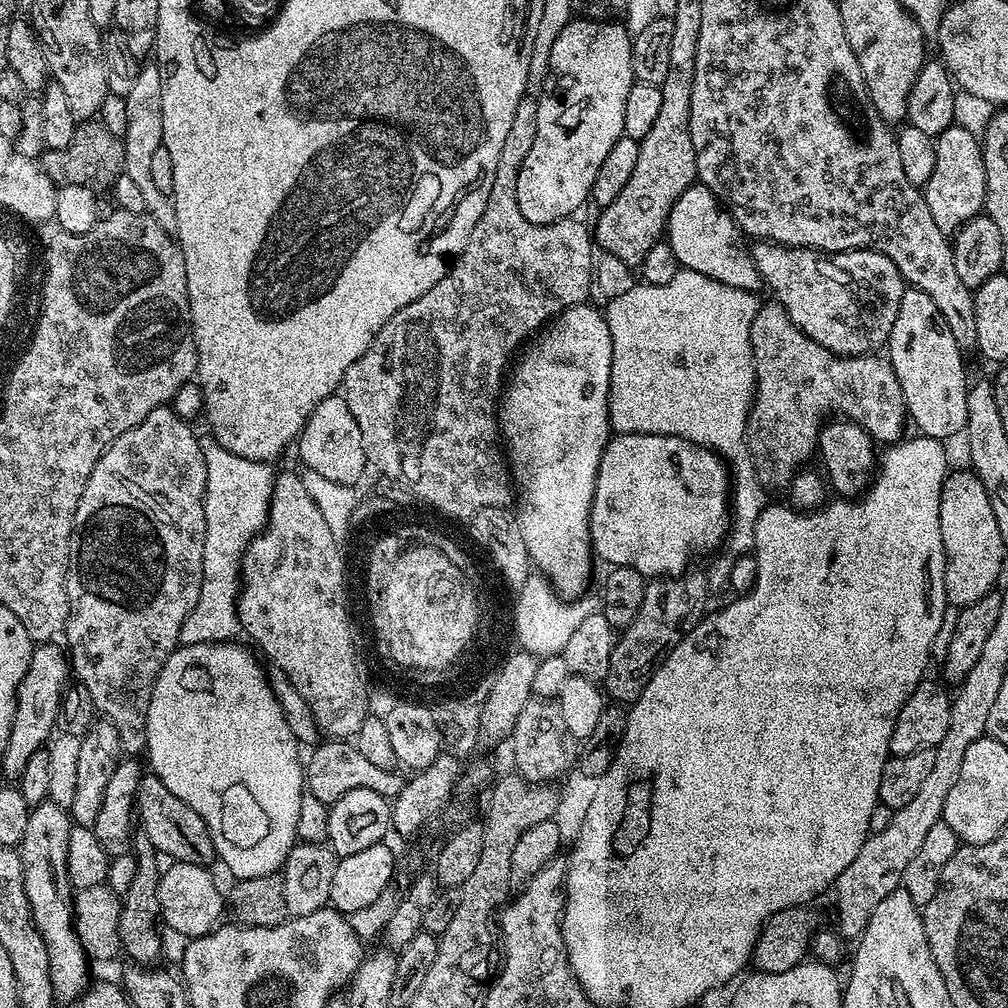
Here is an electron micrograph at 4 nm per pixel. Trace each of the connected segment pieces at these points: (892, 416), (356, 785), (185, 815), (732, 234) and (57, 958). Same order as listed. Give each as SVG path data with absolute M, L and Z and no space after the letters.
M778 302L761 303L756 311L754 322L750 326L750 346L752 361L756 367L756 386L748 407L748 430L746 439L748 453L756 471L760 487L787 489L797 472L818 448L820 429L831 412L841 412L841 417L851 423L860 425L871 434L873 441L884 446L891 446L905 435L906 413L902 386L898 386L898 378L894 374L887 359L876 354L862 356L842 356L814 342L786 314L786 310Z
M328 738L317 743L311 749L312 757L306 760L306 792L307 795L318 798L318 802L331 806L342 798L342 794L350 794L350 790L365 788L378 794L395 798L400 793L401 777L396 772L378 770L362 753L355 743L344 738Z
M148 774L141 779L140 789L136 794L135 811L138 813L138 824L142 827L142 835L150 838L161 857L169 856L169 861L194 863L212 866L217 863L216 847L212 841L212 832L206 822L182 798L170 794L166 786L154 774Z
M697 182L690 185L674 202L668 215L666 239L681 269L706 274L706 278L726 282L726 286L738 286L747 292L761 291L760 271L754 266L745 237L727 208L705 184Z
M51 802L40 803L29 811L26 834L18 845L24 867L24 893L32 911L32 923L46 942L52 995L57 1001L66 1002L79 1000L90 984L90 960L76 933L74 889L68 880L68 835L73 827L72 817L65 809Z

